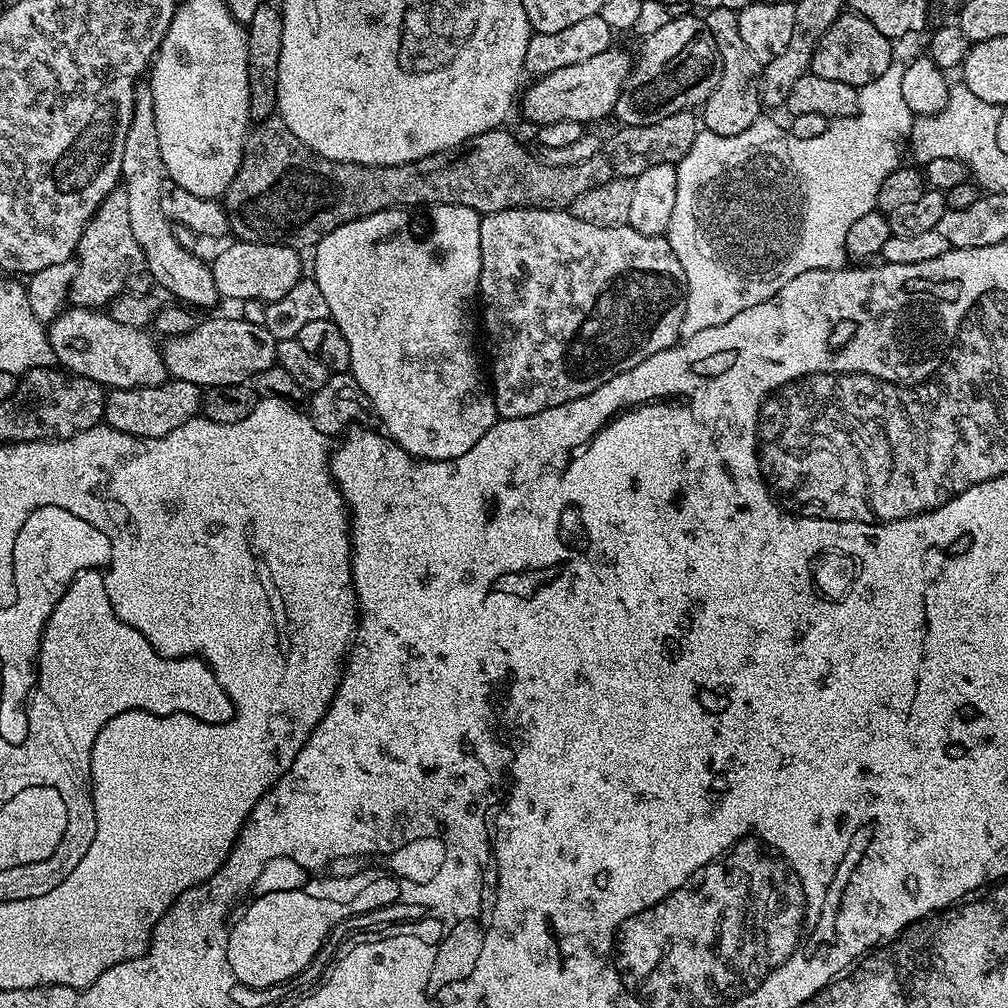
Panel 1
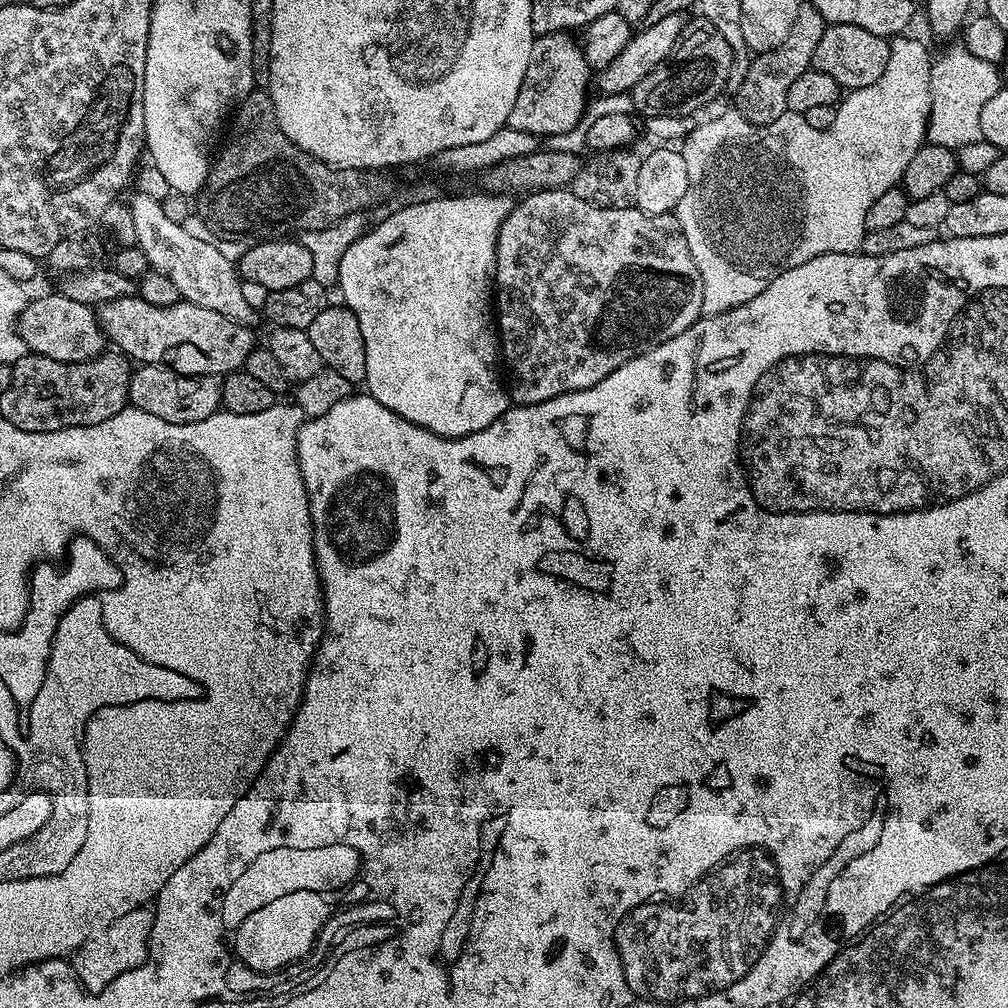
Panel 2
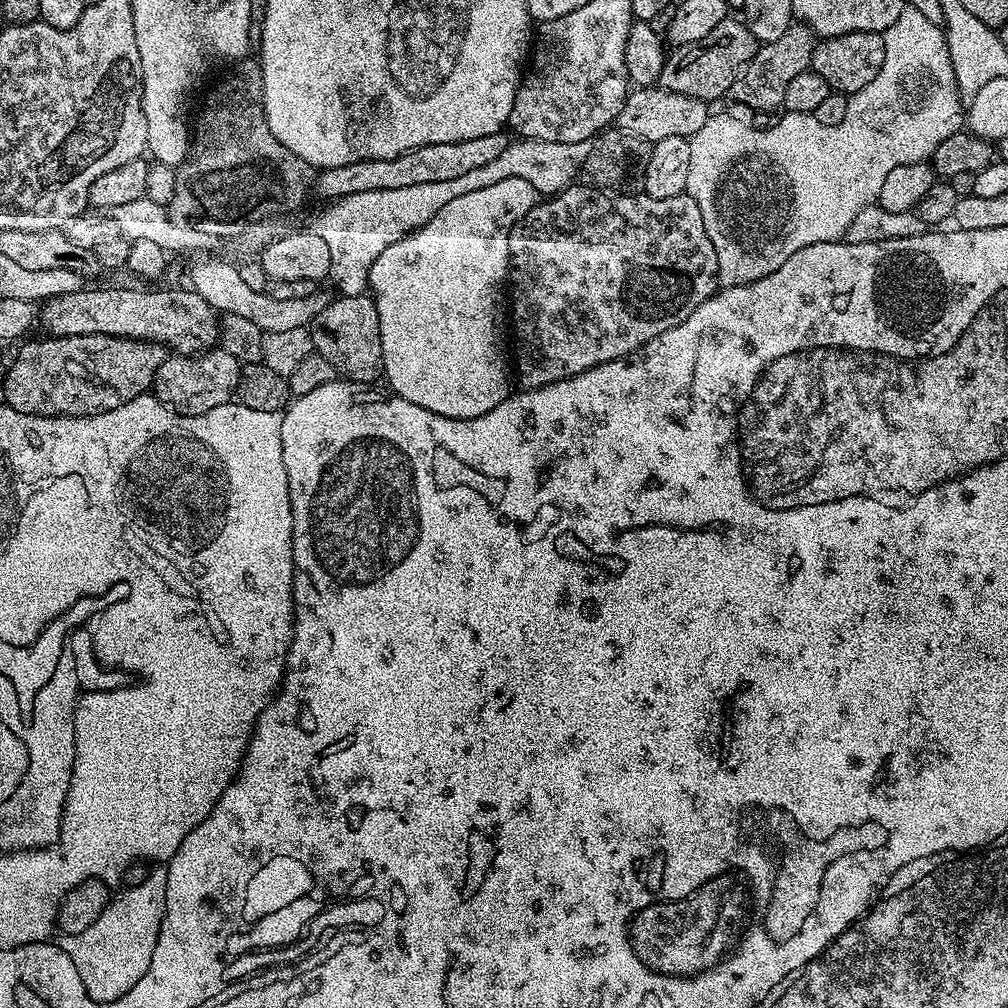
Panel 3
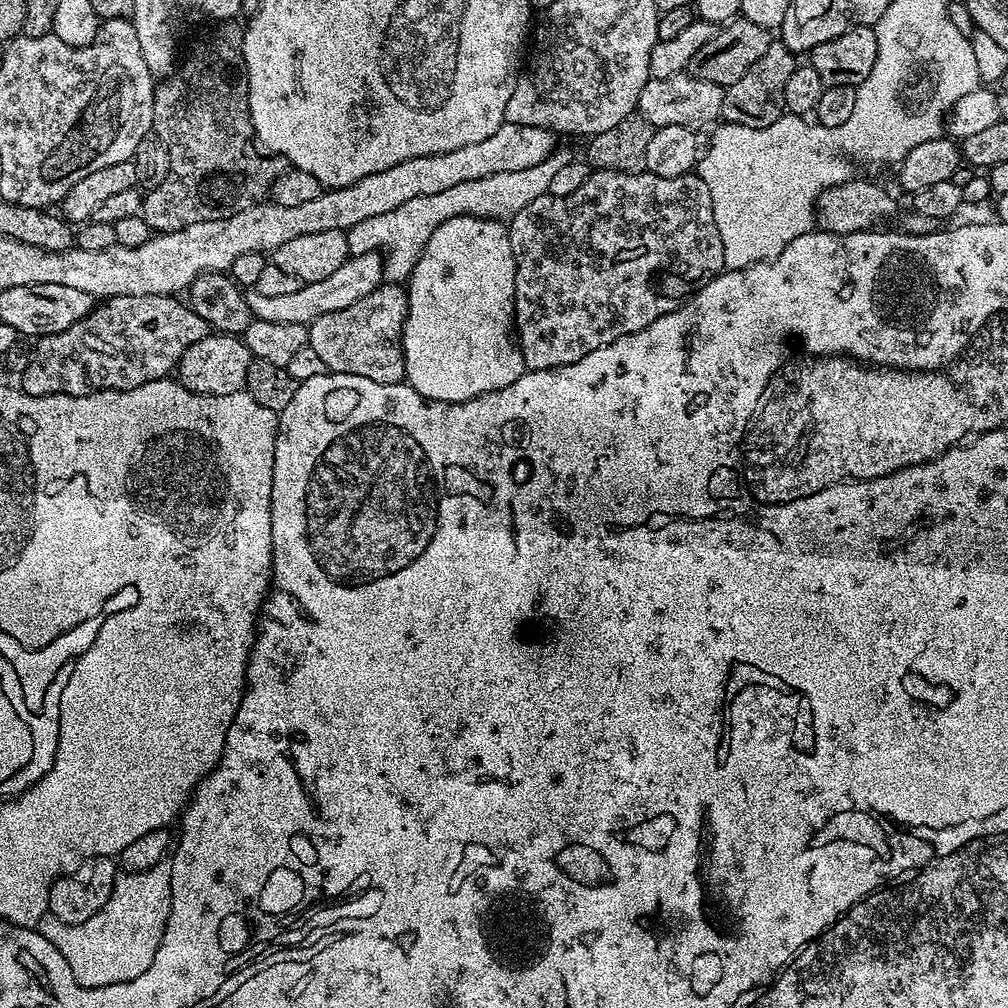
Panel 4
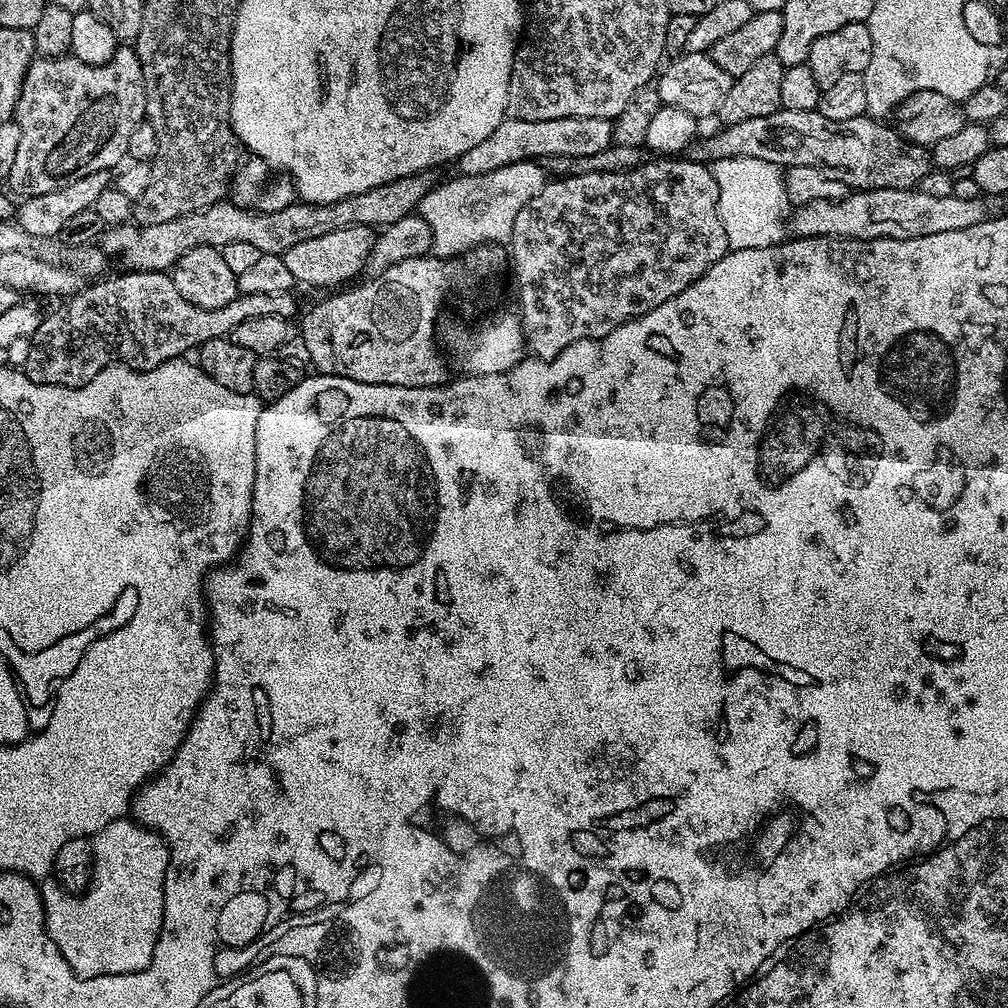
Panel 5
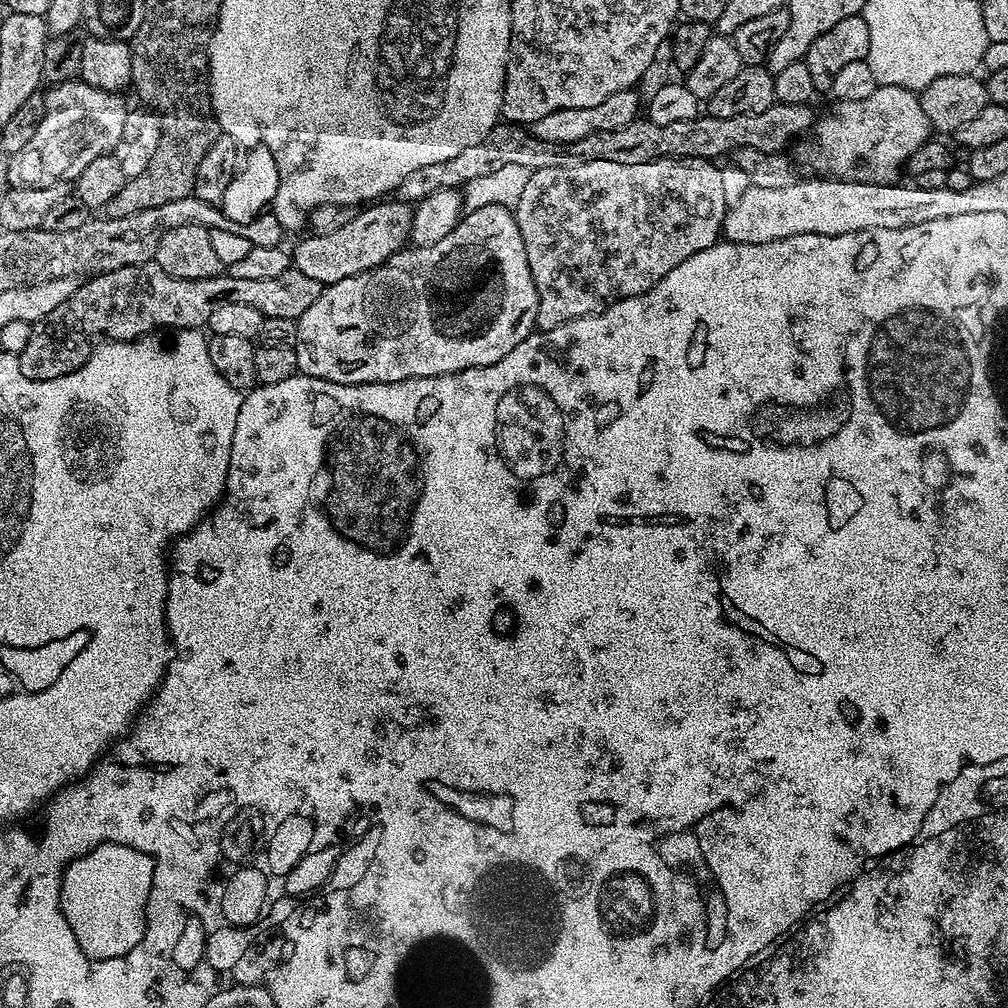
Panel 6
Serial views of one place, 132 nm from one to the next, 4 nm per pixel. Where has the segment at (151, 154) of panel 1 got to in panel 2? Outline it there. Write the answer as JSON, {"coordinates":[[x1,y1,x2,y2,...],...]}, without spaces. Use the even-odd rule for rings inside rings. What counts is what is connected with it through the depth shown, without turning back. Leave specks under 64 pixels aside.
{"coordinates":[[139,191,133,196,130,209,136,235,134,244,146,254,149,269,167,274,170,282,178,286,181,297,192,304,206,306,206,310,214,310,218,314,226,314,226,318,239,324,255,325,258,308,248,301,248,296,244,293,245,285,240,279,237,265,227,260,212,245,212,240,202,242,199,238,193,238,179,219,171,220,161,201]]}

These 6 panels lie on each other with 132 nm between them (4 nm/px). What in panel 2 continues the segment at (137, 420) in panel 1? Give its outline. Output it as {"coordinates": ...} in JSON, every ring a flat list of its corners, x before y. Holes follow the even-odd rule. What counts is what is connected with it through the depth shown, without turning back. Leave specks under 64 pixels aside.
{"coordinates":[[141,364,133,371,130,378,128,404,138,410,144,410,146,414,154,414,154,418,162,418,162,422,175,424,198,422,202,418,210,418,215,412,221,411,220,380,215,376,183,376,161,364]]}

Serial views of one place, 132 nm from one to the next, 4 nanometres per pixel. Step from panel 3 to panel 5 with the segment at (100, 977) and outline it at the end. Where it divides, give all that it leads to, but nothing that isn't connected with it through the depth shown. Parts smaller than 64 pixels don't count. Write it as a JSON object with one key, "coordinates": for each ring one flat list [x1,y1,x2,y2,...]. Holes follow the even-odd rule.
{"coordinates":[[131,820,128,824,112,824,100,840,96,840,96,884,84,900,68,900,56,892,56,884,40,889,44,901,44,926,58,946,62,958,77,976,89,980,95,976,117,976,140,972,152,960,154,946,164,921,164,875,168,873,168,843,158,832]]}

